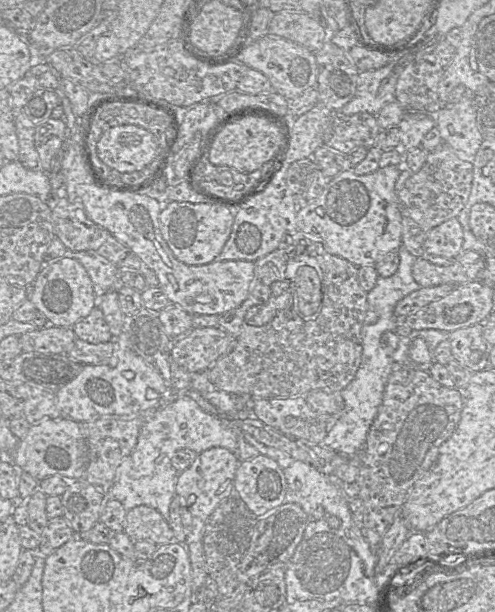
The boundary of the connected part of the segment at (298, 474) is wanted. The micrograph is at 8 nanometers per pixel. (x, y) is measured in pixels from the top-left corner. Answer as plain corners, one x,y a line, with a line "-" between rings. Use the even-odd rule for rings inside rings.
244,433
244,437
247,442
253,445
260,452
260,454
266,455
272,458
273,460
275,460
278,463
278,465
281,467
281,469
283,470
283,473
285,475
286,482
287,482
287,488
286,488
286,493
284,498
285,503
298,504
303,509
303,511
310,517
309,522
312,521
311,520
312,512
318,506
322,506
325,511
324,514
331,515
331,516
335,516
334,513
336,514
336,516
339,514
340,517
342,518
345,528
351,529
352,533
354,534
359,534
359,528
354,523
352,513
349,509
348,500
342,495
340,488
334,483
332,483
320,470
318,470
314,466
307,464
303,461
294,459
293,457
291,457
289,454
287,454
284,451
281,451
277,448
269,447
259,442
253,435
249,433
248,434

